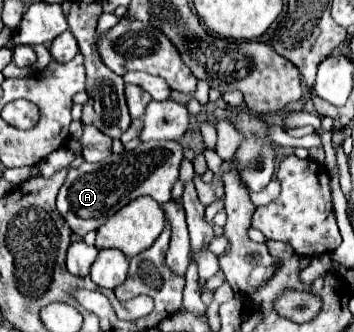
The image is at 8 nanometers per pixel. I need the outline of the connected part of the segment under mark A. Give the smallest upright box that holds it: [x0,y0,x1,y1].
[58,140,184,238]

